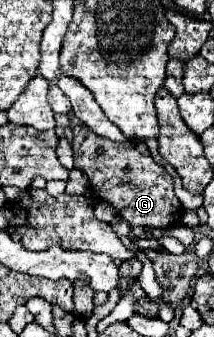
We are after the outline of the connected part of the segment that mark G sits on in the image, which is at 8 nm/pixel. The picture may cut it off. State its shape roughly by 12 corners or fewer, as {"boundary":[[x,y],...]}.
{"boundary":[[72,128],[74,168],[130,226],[182,216],[144,142]]}

